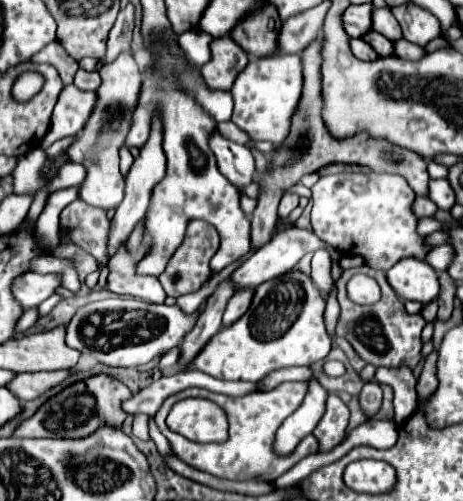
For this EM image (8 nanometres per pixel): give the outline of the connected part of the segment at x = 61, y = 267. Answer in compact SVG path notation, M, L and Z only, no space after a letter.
M41 255L33 263L29 263L29 271L41 275L57 275L61 279L61 285L69 291L77 291L81 285L73 259L63 259L57 255Z

